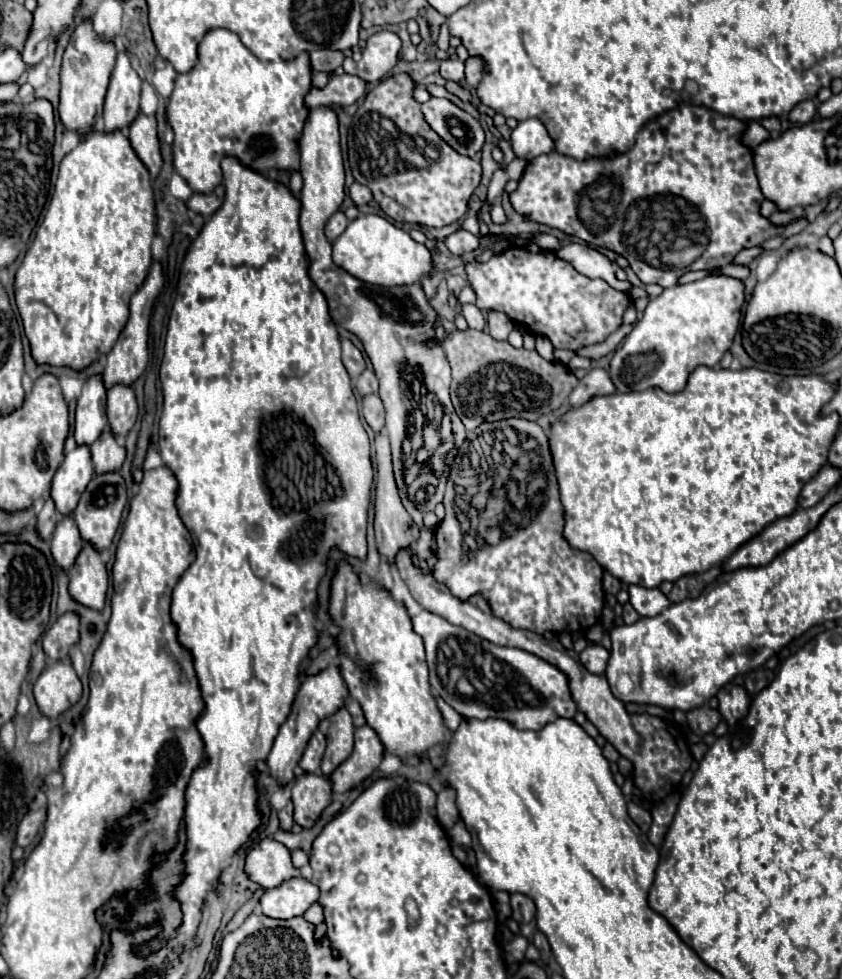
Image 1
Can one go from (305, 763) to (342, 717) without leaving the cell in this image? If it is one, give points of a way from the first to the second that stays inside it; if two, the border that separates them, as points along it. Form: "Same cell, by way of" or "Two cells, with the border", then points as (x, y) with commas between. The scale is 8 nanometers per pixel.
Two cells, with the border (319, 730), (322, 731), (322, 733), (324, 733), (324, 735), (326, 736), (327, 743), (327, 747), (321, 762), (321, 770)

